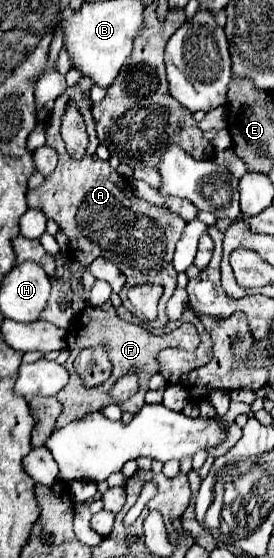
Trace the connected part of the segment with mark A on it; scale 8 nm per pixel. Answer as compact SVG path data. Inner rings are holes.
M79 85L67 87L65 93L57 97L51 117L47 121L47 145L59 149L59 165L49 177L45 177L43 185L27 193L27 203L31 209L41 209L47 219L53 219L61 227L61 231L67 233L71 241L69 253L83 267L87 267L91 261L95 261L101 255L101 257L111 259L123 271L123 275L127 277L127 283L125 283L125 291L121 291L121 299L123 299L123 305L135 313L133 305L125 299L125 293L129 287L137 283L159 283L165 287L165 291L175 291L177 271L173 269L171 259L173 259L175 243L181 237L181 231L185 227L185 221L179 215L171 213L169 209L153 207L145 201L135 199L129 181L125 181L123 177L117 177L115 169L109 163L93 159L99 139L95 133L91 107L93 107L93 101L89 93L83 93ZM69 99L77 101L87 123L89 145L85 157L79 161L67 155L65 143L59 133L61 117Z

